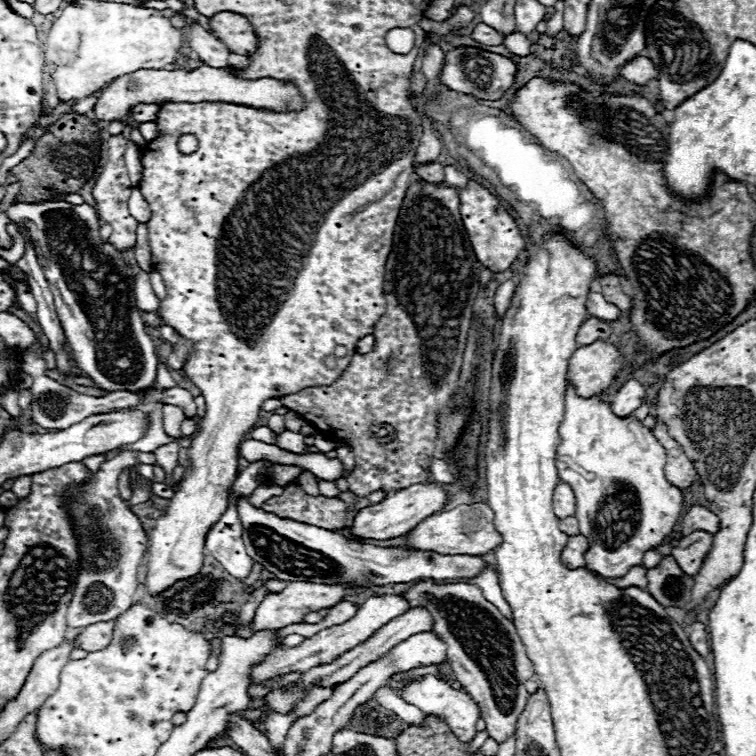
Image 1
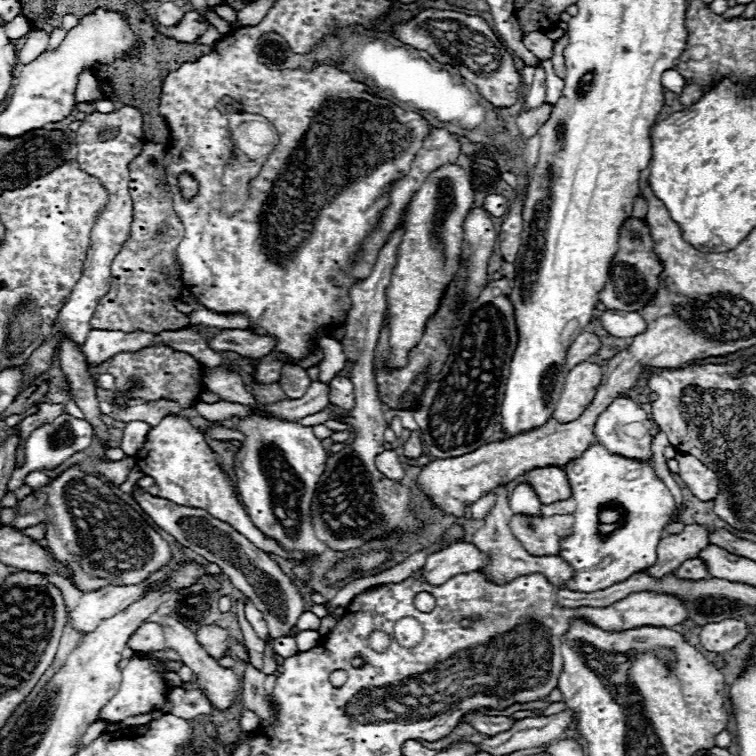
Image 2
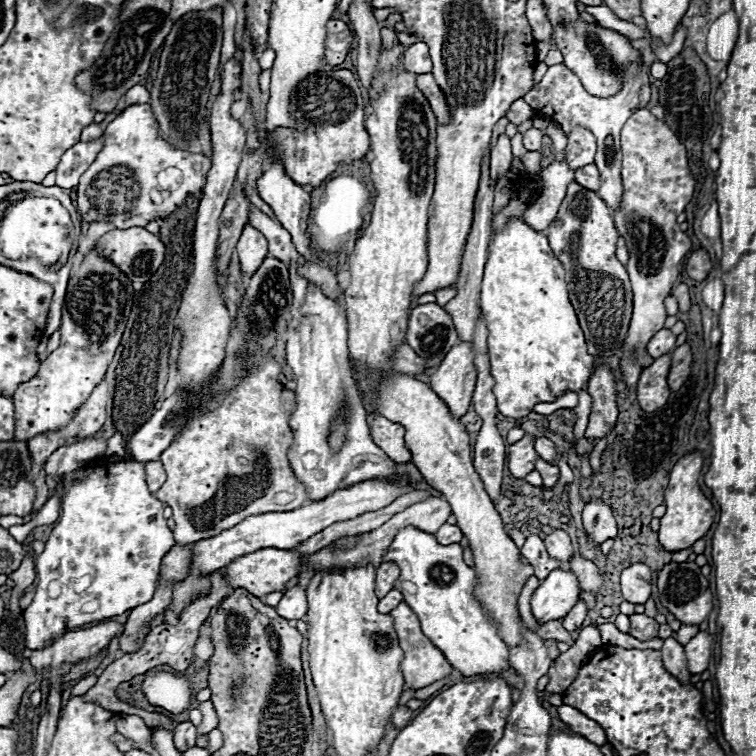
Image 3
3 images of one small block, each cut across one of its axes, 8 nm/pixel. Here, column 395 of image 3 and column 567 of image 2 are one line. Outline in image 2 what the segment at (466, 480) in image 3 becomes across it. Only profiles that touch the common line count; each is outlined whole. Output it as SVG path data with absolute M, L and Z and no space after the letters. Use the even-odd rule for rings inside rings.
M592 362L576 364L566 376L560 400L552 416L560 422L576 420L584 412L584 408L592 402L600 378L602 378L602 366Z

